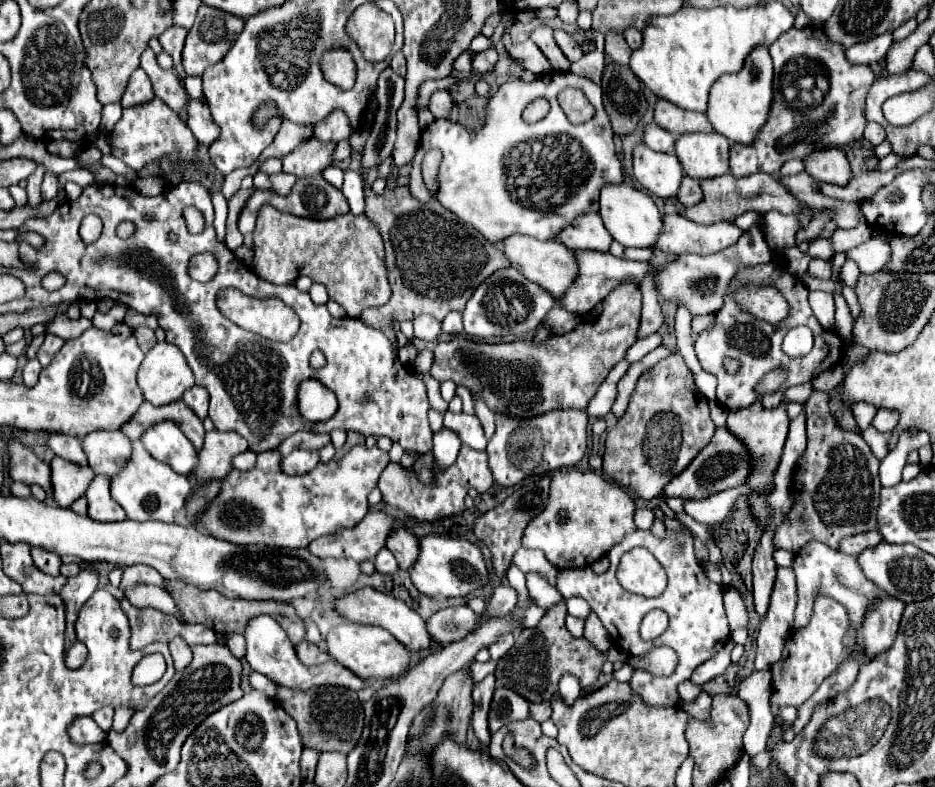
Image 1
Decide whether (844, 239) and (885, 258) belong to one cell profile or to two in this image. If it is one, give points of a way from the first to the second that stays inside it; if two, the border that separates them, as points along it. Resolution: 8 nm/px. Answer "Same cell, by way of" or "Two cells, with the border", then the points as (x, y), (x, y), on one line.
Two cells, with the border (846, 252), (851, 250), (851, 248), (855, 248), (855, 246), (860, 246), (863, 242), (867, 242), (872, 235)

